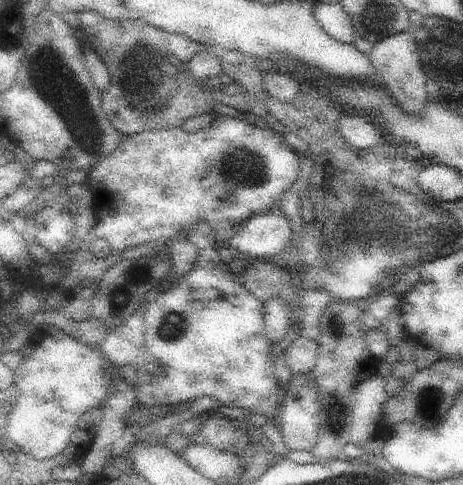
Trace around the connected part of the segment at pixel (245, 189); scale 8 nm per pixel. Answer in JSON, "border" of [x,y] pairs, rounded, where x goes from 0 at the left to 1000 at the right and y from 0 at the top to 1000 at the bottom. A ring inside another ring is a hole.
{"border":[[[475,235],[447,264],[419,274],[378,262],[322,266],[279,278],[274,289],[259,293],[244,320],[229,322],[192,355],[188,381],[203,404],[199,429],[210,445],[207,464],[156,532],[132,590],[147,604],[197,581],[214,584],[225,565],[261,536],[261,524],[274,511],[320,499],[354,507],[363,497],[406,495],[428,458],[447,458],[456,466],[467,499],[497,499],[529,456],[546,445],[572,443],[590,429],[607,429],[609,404],[648,367],[652,338],[646,322],[620,295],[620,285],[590,266],[562,266],[516,243]],[[212,491],[235,499],[240,524],[233,530],[212,532],[190,515],[190,507]]]}

